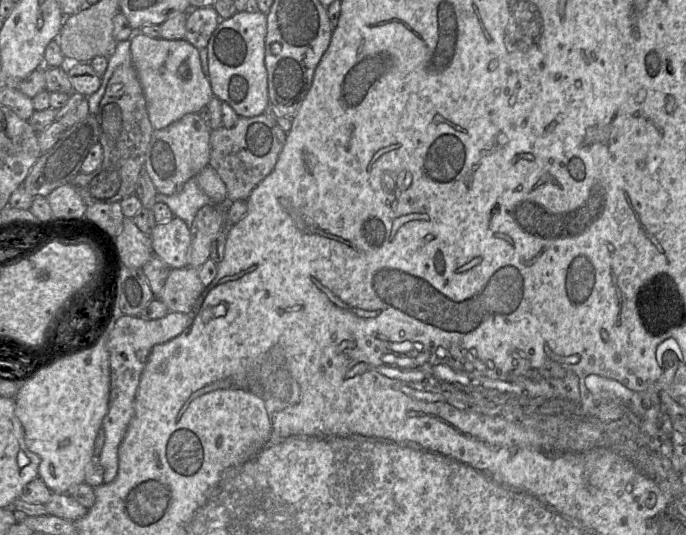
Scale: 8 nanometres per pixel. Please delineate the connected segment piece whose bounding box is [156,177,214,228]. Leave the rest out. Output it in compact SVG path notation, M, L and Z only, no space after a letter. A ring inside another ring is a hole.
M195 177L190 178L182 190L174 195L164 195L157 192L156 202L163 202L172 211L175 217L181 218L190 228L198 210L214 201L199 187Z

